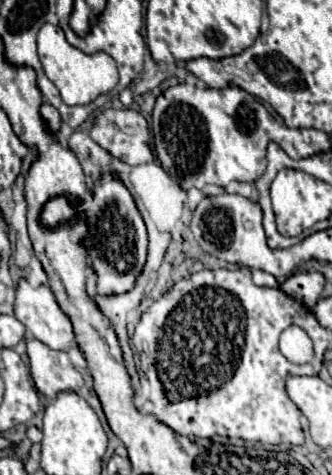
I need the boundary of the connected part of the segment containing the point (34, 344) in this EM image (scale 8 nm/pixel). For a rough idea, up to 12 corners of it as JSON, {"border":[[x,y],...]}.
{"border":[[26,335],[32,379],[54,399],[84,385],[66,351]]}

